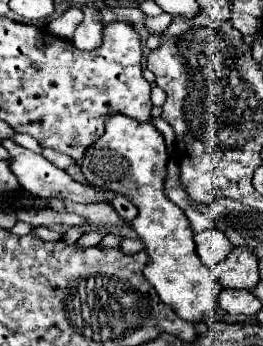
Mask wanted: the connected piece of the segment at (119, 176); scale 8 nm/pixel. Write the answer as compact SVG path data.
M111 114L105 120L105 134L89 148L89 152L85 152L81 170L91 184L113 190L137 206L139 216L131 224L149 256L149 264L143 274L153 284L159 298L183 320L201 322L207 318L217 308L221 286L213 280L211 268L205 268L205 264L197 260L193 232L185 214L163 194L163 180L167 172L163 134L151 122L137 122L125 114Z

